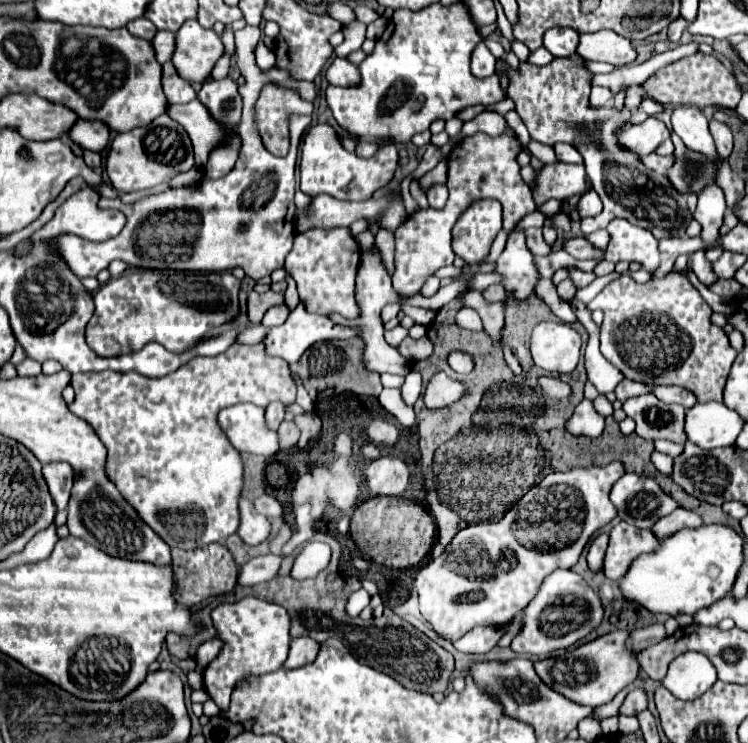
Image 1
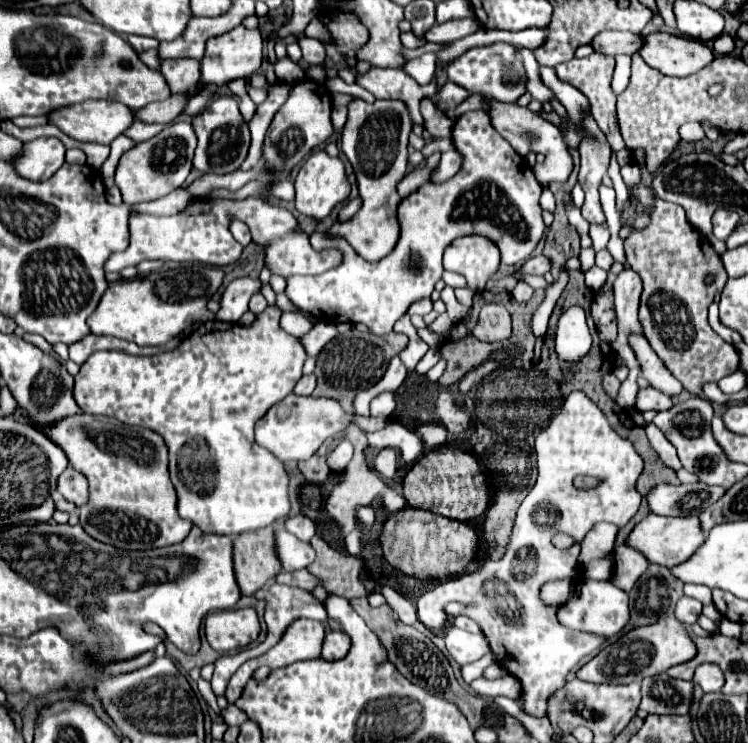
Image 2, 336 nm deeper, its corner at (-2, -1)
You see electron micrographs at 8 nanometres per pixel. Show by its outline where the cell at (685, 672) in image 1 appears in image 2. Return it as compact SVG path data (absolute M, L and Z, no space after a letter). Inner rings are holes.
M704 663L694 673L694 683L700 685L706 693L718 693L724 682L724 674L716 663Z

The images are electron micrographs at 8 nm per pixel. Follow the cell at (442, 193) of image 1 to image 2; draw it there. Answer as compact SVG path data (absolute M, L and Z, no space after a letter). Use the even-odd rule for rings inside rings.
M456 149L446 151L446 153L442 153L438 171L432 175L432 181L434 181L434 183L440 183L440 181L450 179L460 167L462 167L462 155L460 155Z

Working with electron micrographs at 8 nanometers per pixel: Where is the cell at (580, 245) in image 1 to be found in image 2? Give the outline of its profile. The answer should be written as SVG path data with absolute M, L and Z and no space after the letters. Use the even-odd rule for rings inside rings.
M534 255L518 267L518 275L544 275L548 269L550 269L550 261L544 255Z

